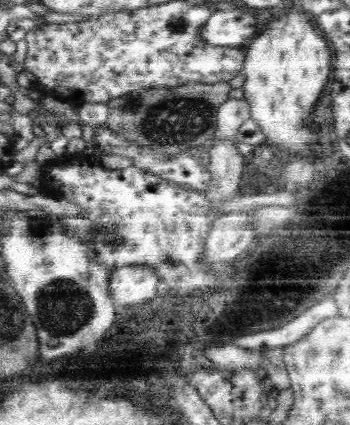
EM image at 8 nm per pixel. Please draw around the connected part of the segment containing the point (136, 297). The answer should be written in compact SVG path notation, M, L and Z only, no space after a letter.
M129 264L116 268L108 280L114 306L134 306L159 299L161 281L147 264Z

